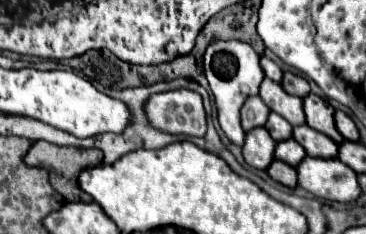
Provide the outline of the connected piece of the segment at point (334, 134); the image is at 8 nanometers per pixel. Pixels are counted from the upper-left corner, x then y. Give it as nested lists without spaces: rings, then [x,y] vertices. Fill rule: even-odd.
[[[308,94],[304,98],[304,112],[306,112],[306,124],[328,138],[332,138],[336,144],[342,144],[342,134],[334,126],[334,108],[322,100],[316,94]]]

